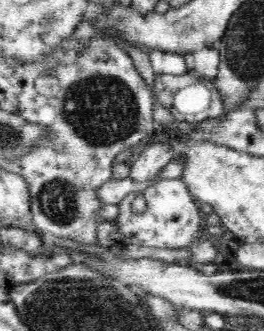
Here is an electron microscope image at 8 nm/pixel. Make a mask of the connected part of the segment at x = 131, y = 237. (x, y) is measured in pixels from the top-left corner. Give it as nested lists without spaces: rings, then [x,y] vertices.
[[[181,178],[159,180],[141,193],[147,205],[147,209],[142,213],[135,212],[131,208],[131,203],[137,197],[135,192],[128,193],[125,199],[118,204],[120,212],[115,222],[118,231],[126,237],[127,244],[181,249],[194,242],[195,246],[192,247],[191,256],[183,261],[184,264],[199,269],[205,263],[216,262],[219,253],[213,244],[213,238],[201,232],[207,227],[205,216],[201,213],[197,201],[189,193]]]

